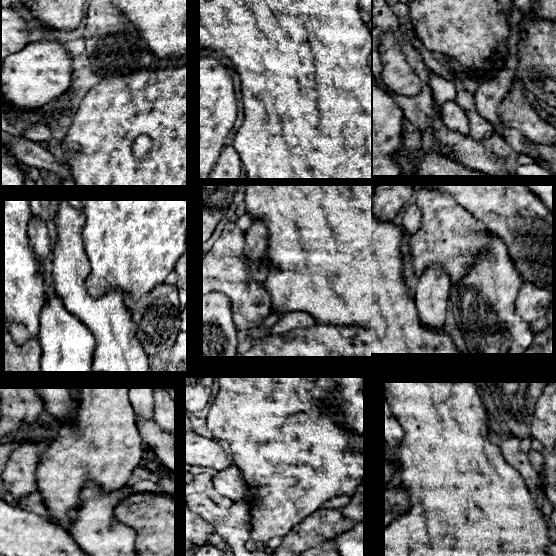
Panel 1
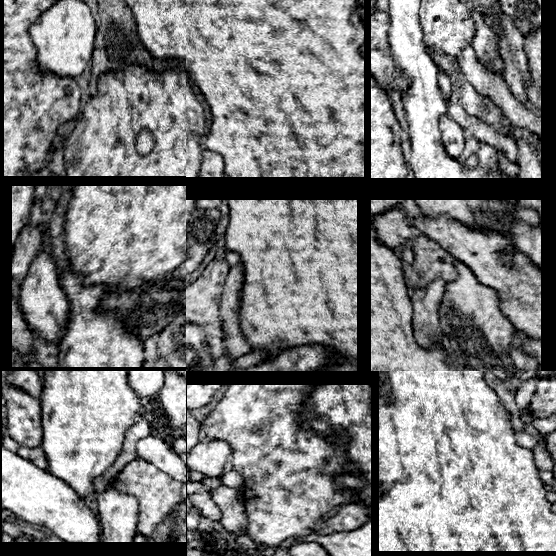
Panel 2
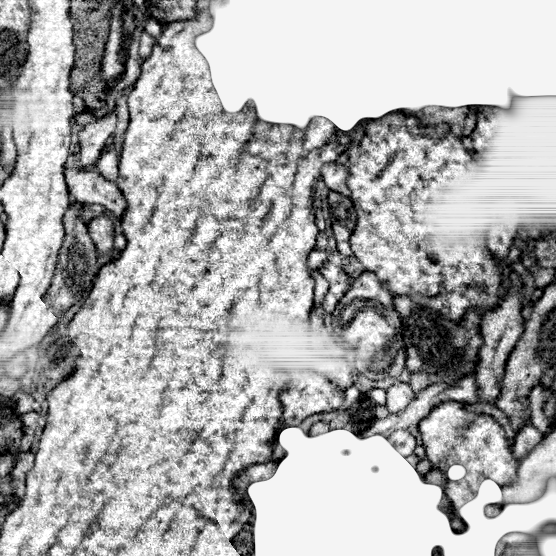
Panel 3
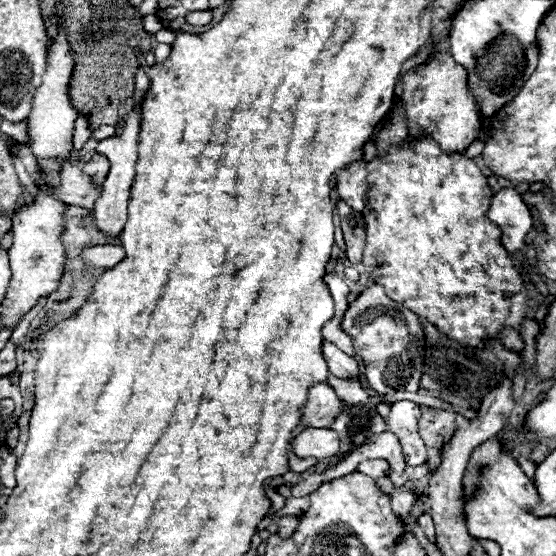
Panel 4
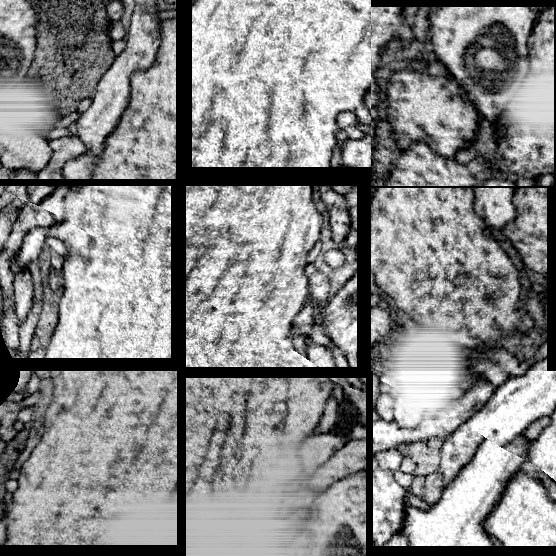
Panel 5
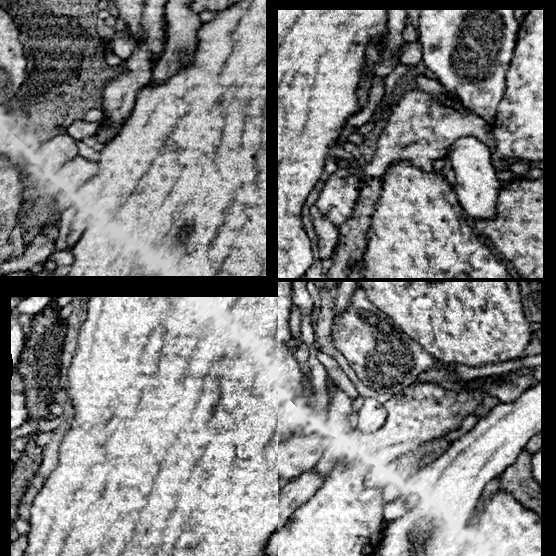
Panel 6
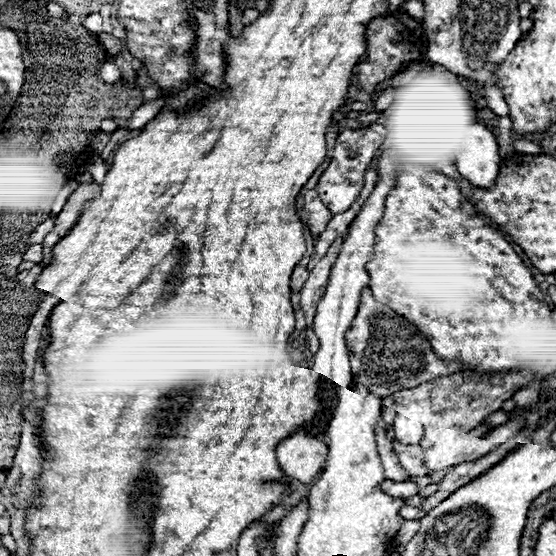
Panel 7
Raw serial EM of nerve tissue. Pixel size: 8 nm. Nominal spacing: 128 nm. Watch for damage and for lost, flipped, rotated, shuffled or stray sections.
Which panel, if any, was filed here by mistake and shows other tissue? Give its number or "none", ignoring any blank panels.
none

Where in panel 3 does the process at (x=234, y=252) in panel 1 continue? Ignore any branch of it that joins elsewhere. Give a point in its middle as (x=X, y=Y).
(x=339, y=283)

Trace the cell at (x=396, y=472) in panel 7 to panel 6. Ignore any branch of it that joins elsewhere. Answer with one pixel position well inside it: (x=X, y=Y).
(x=340, y=408)

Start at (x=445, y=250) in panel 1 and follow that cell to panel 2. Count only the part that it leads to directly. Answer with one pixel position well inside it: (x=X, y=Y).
(x=433, y=262)

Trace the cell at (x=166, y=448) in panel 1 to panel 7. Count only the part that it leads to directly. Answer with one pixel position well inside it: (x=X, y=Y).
(x=301, y=458)

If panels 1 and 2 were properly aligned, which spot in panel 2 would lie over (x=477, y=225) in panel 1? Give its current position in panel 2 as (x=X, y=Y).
(x=473, y=277)

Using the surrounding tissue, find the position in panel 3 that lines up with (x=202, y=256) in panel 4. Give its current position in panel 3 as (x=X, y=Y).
(x=193, y=246)

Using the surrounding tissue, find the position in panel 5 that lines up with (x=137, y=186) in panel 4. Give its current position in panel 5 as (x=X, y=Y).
(x=106, y=168)

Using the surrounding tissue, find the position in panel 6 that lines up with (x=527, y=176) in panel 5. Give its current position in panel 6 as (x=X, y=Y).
(x=508, y=176)

